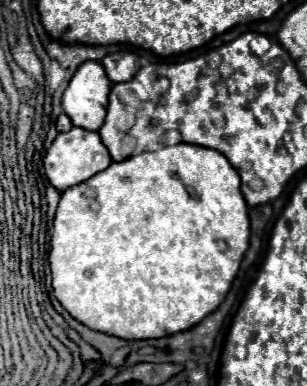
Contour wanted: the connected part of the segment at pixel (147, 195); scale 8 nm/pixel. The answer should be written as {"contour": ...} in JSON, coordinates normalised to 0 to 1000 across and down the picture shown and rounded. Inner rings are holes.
{"contour":[[[619,370],[554,376],[495,396],[476,391],[410,417],[365,422],[352,438],[326,443],[326,453],[306,453],[300,464],[261,474],[261,484],[228,484],[221,495],[202,500],[182,541],[182,562],[176,562],[169,619],[163,619],[169,640],[156,661],[176,764],[241,826],[254,826],[261,837],[274,837],[306,858],[332,858],[417,883],[547,873],[651,837],[678,811],[691,811],[730,780],[775,707],[782,676],[808,645],[808,624],[814,624],[814,573],[808,573],[808,531],[782,495],[782,459],[717,391],[671,386],[651,376],[619,376]]]}

